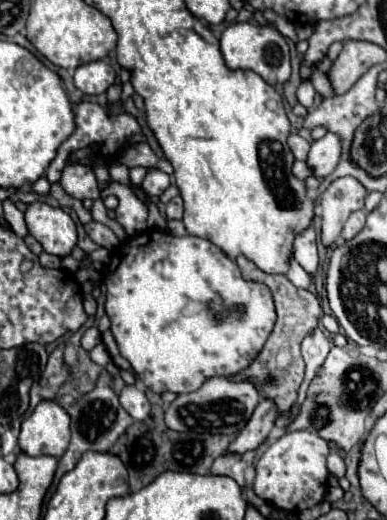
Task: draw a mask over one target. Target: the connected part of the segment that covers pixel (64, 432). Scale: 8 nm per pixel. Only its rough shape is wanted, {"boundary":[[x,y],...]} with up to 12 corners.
{"boundary":[[43,399],[21,423],[27,455],[61,457],[71,417]]}

